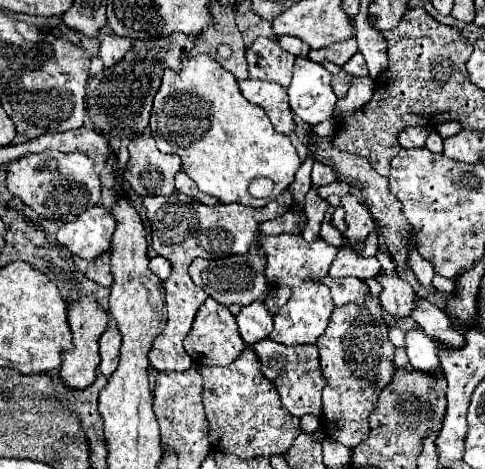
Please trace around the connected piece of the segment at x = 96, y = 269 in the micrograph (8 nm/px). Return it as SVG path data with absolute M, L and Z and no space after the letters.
M105 253L103 257L99 257L97 261L85 261L81 257L73 257L75 265L81 273L85 273L89 279L93 279L95 283L109 287L113 283L113 273L111 273L111 263L109 263L109 253Z

